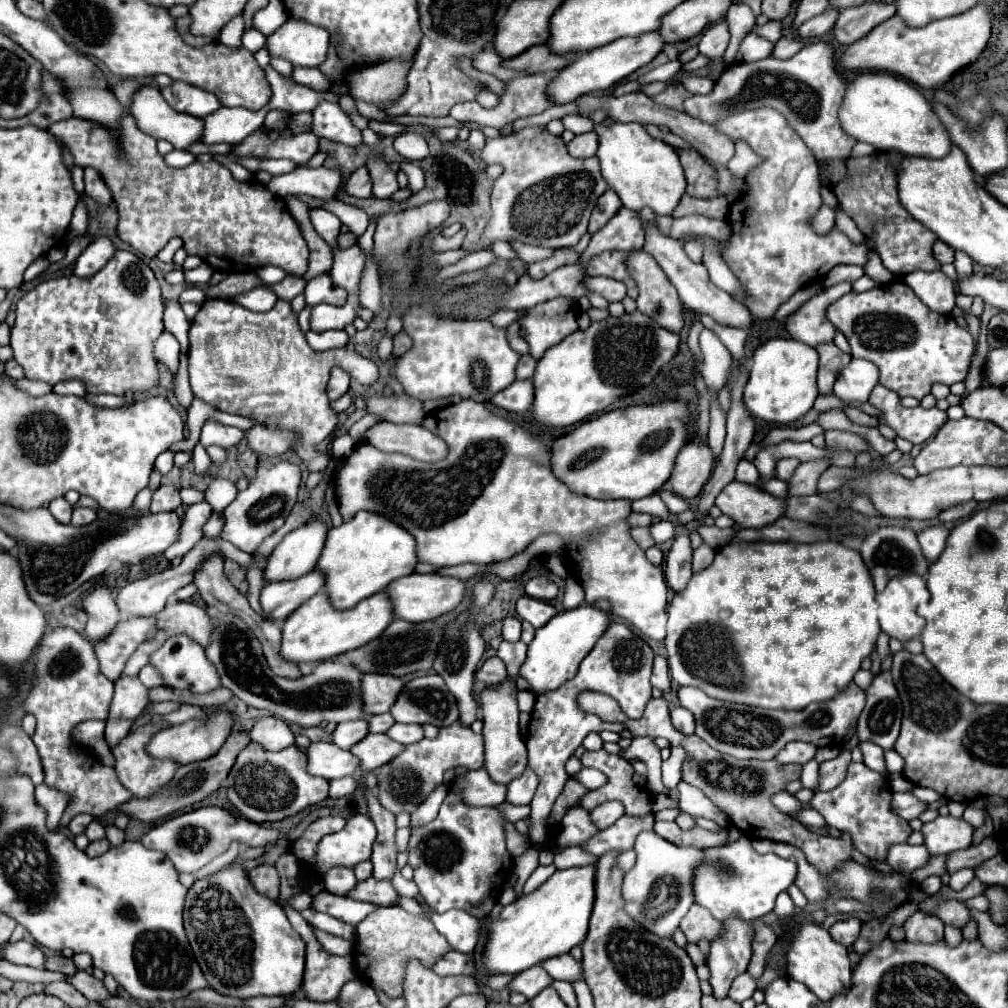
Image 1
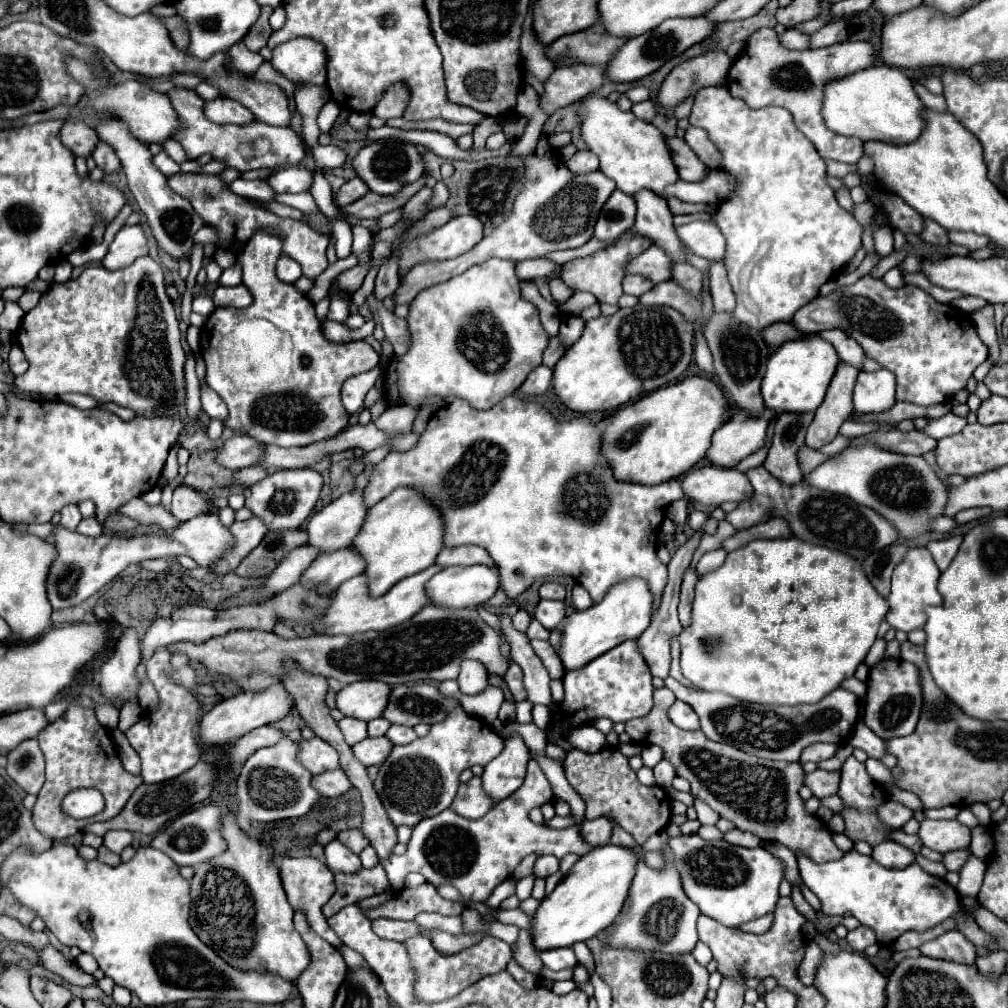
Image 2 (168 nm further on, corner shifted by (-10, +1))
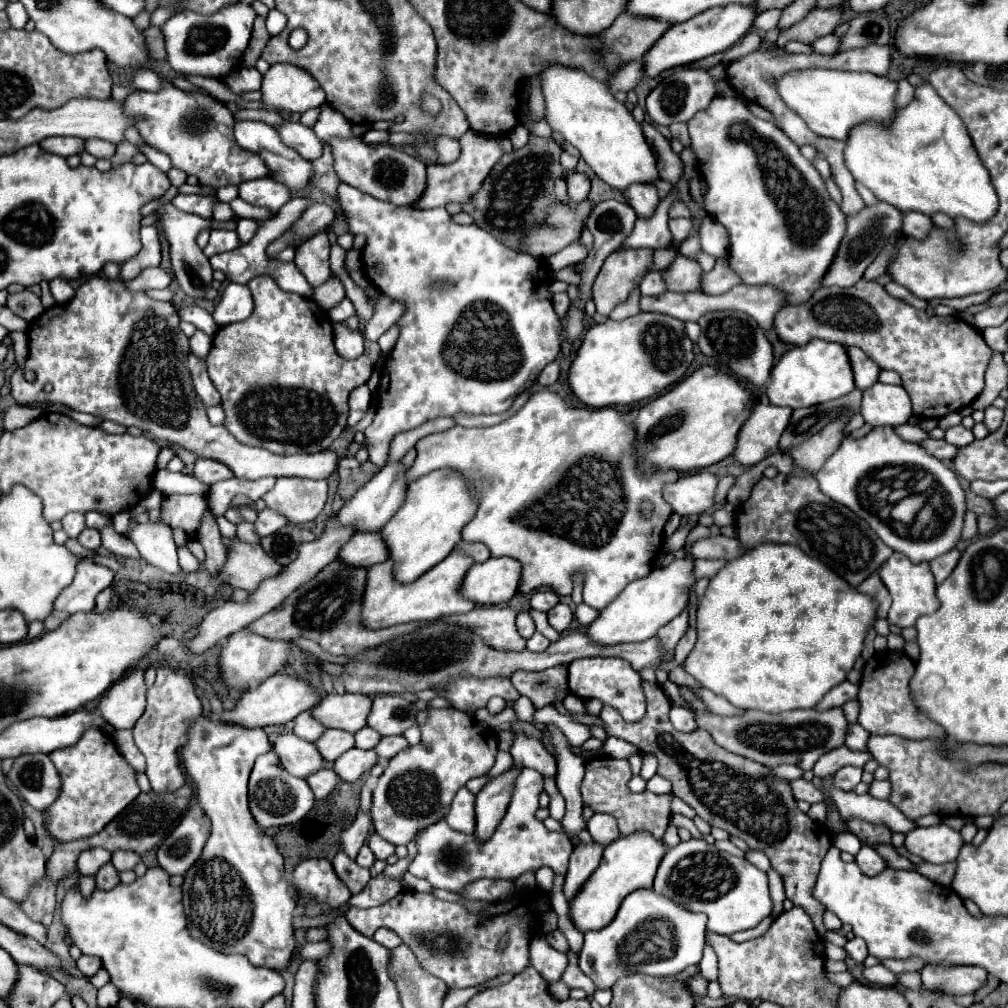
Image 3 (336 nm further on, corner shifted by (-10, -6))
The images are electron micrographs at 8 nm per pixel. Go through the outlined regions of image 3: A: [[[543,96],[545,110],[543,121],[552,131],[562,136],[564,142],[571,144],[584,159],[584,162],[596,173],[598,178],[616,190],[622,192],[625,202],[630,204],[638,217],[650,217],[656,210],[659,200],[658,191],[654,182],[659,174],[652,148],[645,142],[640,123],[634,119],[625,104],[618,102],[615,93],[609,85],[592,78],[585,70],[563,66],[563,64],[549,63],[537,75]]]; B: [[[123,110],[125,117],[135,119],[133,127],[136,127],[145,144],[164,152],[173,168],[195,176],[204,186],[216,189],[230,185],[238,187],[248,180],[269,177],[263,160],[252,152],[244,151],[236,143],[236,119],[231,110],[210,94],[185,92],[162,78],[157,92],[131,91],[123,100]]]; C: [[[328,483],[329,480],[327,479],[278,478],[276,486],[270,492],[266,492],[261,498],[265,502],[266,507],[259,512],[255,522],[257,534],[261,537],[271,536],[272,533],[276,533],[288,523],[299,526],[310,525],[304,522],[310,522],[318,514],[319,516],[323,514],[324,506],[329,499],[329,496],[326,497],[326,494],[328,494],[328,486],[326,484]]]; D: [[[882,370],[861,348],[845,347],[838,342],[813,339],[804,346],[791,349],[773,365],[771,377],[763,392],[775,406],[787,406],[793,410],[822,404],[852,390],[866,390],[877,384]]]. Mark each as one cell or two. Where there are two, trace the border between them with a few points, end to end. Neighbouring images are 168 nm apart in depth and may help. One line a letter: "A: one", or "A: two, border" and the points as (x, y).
A: two, border (653, 183), (634, 182), (621, 191)
B: one
C: two, border (266, 507), (281, 513), (289, 522)
D: two, border (847, 347), (846, 351), (855, 387)

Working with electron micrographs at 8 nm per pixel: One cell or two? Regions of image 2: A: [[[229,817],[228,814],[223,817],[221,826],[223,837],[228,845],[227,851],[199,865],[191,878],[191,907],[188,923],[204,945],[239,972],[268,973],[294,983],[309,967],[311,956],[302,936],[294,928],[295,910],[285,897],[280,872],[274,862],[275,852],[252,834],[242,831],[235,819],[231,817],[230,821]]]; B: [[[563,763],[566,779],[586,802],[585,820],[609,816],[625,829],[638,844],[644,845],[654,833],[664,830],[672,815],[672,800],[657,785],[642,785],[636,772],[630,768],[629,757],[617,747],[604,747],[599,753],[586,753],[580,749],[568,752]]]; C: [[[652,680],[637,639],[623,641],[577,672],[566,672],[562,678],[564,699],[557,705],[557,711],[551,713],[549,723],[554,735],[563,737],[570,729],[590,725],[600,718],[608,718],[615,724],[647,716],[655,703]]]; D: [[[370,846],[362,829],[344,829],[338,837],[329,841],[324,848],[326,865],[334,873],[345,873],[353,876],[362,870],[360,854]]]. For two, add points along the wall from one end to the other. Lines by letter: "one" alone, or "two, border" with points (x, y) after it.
A: one
B: one
C: one
D: two, border (338, 837), (342, 844), (359, 856)

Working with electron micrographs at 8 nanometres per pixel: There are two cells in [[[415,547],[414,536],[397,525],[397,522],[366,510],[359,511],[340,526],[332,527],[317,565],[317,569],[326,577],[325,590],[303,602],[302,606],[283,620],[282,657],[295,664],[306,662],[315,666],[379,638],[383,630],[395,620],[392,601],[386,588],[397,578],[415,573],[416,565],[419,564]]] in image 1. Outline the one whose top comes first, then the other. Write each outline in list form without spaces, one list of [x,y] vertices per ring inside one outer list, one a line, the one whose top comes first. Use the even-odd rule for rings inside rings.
[[[361,510],[349,521],[332,527],[318,559],[317,569],[325,574],[325,589],[336,610],[354,608],[369,596],[386,591],[401,576],[415,573],[419,564],[412,534],[391,518]]]
[[[325,589],[303,602],[302,606],[283,620],[281,655],[295,664],[306,662],[315,666],[379,638],[393,620],[395,614],[388,591],[361,600],[354,608],[336,610]]]

